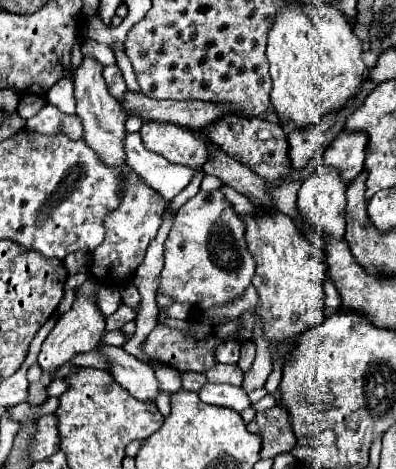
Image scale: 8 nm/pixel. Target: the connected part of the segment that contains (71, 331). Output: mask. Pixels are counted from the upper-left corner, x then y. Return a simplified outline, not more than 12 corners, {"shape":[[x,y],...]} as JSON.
{"shape":[[91,279],[43,341],[43,375],[29,385],[27,403],[47,401],[59,367],[89,353],[105,333]]}

